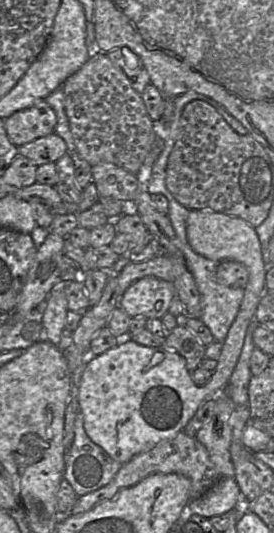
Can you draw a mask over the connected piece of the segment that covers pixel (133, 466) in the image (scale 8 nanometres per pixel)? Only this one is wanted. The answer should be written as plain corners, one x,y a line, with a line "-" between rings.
180,431
173,438
158,443
153,449
138,454
123,464
108,485
79,497
70,514
87,512
98,503
112,499
122,489
132,487
144,478
156,473
176,473
187,477
191,482
190,501
204,495
221,478
215,464
210,459
206,447
195,436
190,437
184,431

